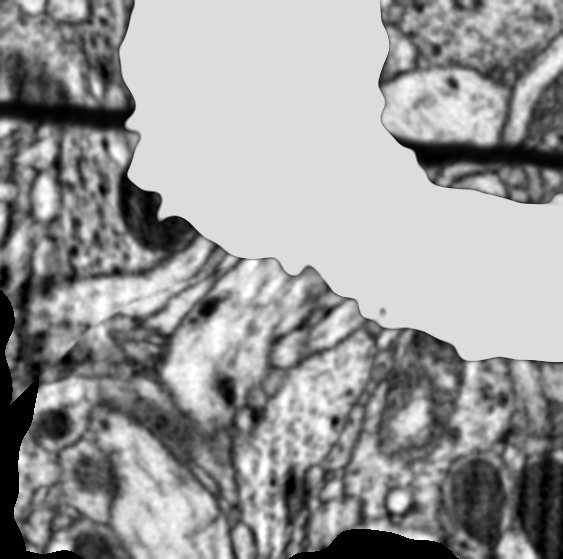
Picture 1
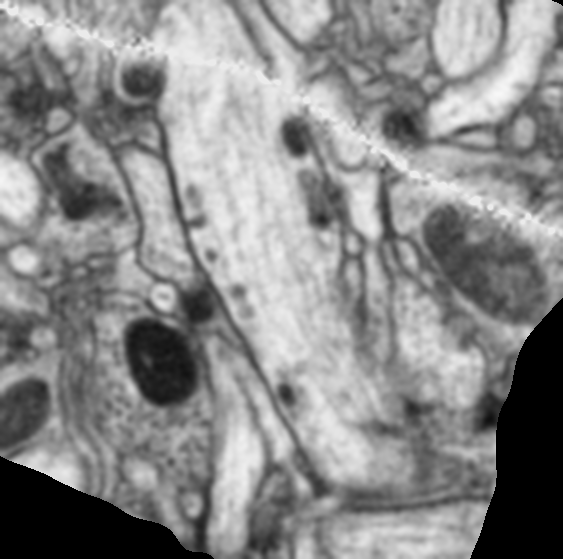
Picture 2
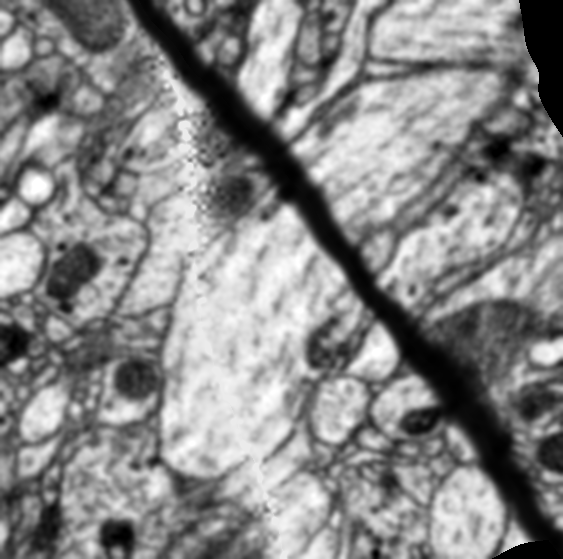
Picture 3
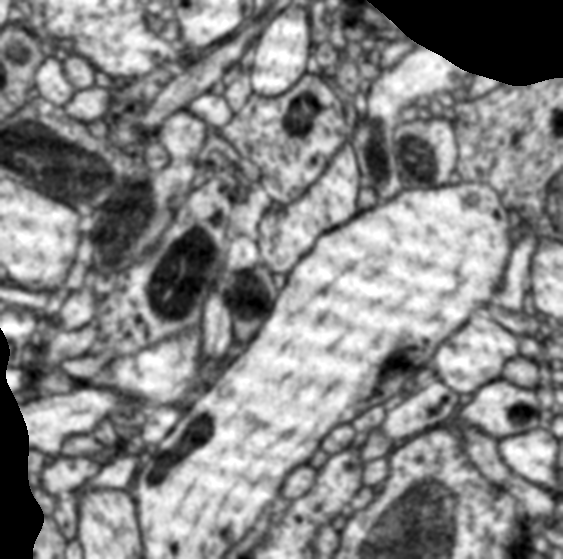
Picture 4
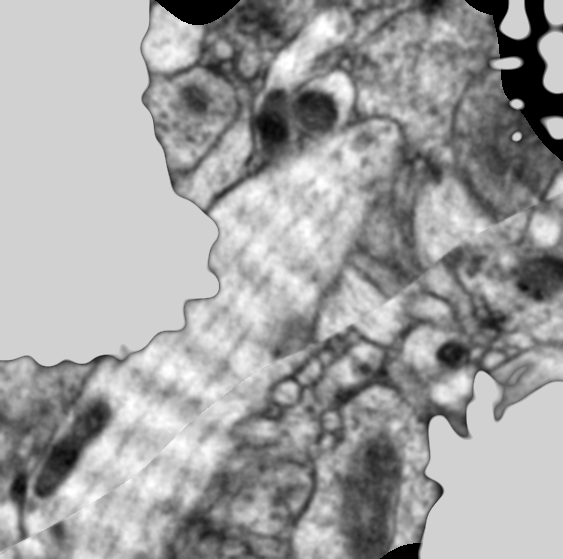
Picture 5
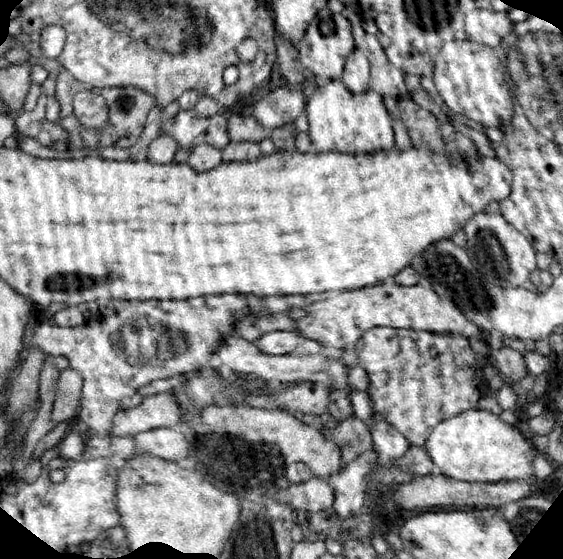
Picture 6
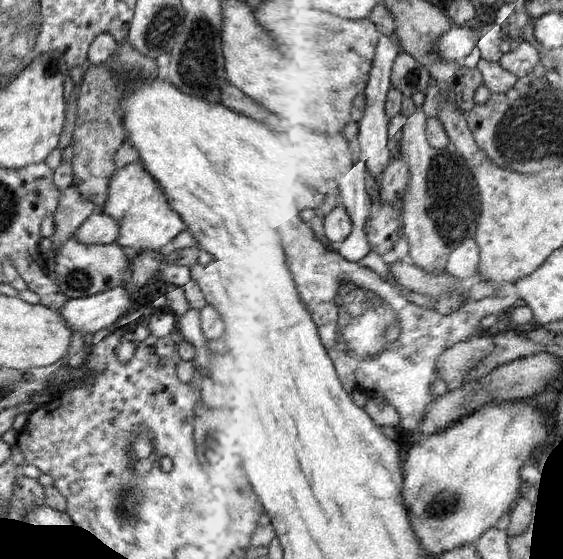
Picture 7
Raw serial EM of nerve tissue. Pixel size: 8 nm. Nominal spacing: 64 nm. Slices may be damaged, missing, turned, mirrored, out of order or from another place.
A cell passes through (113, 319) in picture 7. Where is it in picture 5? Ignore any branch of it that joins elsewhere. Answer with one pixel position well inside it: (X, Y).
(458, 389)

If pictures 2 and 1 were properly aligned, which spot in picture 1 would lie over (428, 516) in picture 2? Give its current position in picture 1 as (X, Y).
(190, 488)

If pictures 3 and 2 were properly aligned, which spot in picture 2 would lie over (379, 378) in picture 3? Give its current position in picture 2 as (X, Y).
(372, 169)

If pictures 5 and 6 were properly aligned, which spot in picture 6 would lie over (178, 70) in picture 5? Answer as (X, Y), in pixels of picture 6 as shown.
(453, 416)

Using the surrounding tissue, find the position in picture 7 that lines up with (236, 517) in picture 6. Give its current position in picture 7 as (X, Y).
(501, 177)

